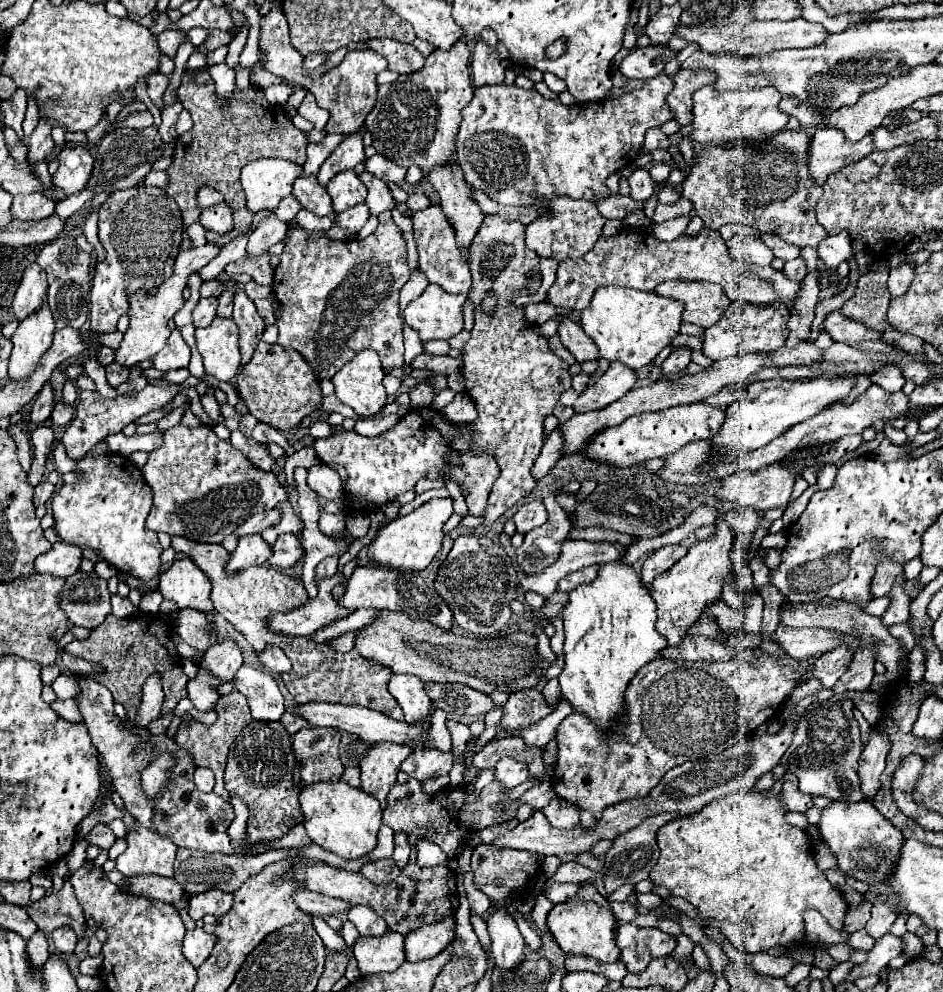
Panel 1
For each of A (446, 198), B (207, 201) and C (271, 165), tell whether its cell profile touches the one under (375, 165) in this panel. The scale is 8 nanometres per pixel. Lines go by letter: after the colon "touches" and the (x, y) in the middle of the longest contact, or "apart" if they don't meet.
A: apart
B: apart
C: apart

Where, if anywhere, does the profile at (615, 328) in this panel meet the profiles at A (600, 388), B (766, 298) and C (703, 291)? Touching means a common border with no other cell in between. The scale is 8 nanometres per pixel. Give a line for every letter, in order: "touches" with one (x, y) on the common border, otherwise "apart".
A: touches (623, 364)
B: touches (615, 285)
C: touches (674, 299)

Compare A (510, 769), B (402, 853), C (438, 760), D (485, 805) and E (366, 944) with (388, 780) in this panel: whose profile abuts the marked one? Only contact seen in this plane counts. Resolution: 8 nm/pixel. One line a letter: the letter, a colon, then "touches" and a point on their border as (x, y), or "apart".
A: apart
B: apart
C: touches (406, 758)
D: touches (388, 794)
E: apart

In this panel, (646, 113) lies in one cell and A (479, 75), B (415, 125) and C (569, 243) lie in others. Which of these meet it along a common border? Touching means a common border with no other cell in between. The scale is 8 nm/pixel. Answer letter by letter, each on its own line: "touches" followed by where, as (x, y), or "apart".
A: touches (489, 85)
B: touches (460, 124)
C: touches (563, 195)

